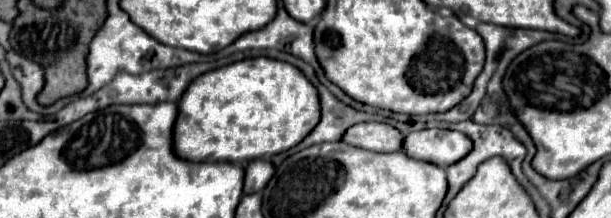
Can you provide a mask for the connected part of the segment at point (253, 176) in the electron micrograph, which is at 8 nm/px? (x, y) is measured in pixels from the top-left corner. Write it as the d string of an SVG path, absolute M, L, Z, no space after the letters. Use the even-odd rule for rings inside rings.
M253 160L245 168L245 182L243 182L243 194L255 194L263 190L263 186L269 182L271 174L275 172L273 164L269 160Z

